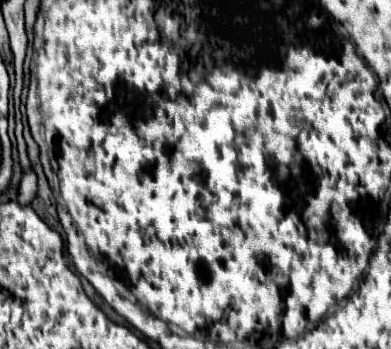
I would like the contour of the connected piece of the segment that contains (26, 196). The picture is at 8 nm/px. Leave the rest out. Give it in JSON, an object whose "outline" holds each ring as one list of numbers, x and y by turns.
{"outline":[[21,150,19,152,19,164,21,164,21,182,19,182,19,194,17,194,17,202,19,204,29,204,37,192,37,176,31,170,31,164,27,160,27,154]]}

